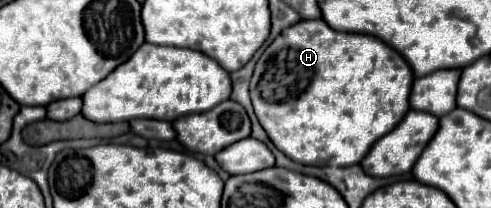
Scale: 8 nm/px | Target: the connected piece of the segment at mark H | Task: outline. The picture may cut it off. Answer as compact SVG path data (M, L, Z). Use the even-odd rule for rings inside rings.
M300 20L300 24L294 24L292 28L286 28L284 32L280 32L280 36L274 38L274 42L264 50L264 54L256 62L252 84L250 84L250 98L252 98L256 118L262 124L262 128L266 130L268 138L290 160L300 162L300 164L316 164L316 166L348 166L348 164L358 164L368 154L372 144L380 136L388 134L404 118L404 114L410 108L410 104L408 104L410 86L412 86L412 70L410 70L410 66L406 64L406 60L396 50L392 50L382 40L378 40L374 36L364 36L364 34L336 32L324 20Z

